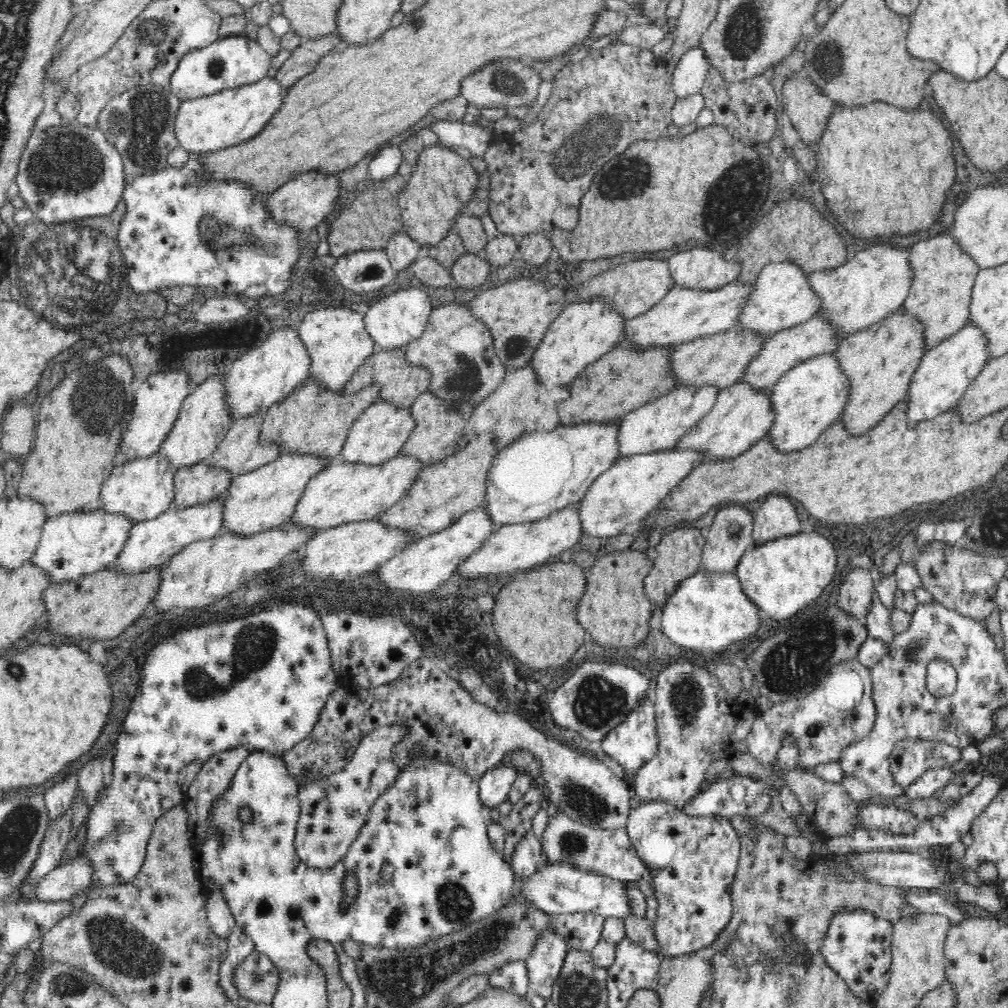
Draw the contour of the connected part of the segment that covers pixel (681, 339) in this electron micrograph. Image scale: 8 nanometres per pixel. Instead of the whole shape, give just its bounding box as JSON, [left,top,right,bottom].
[624,280,757,347]

